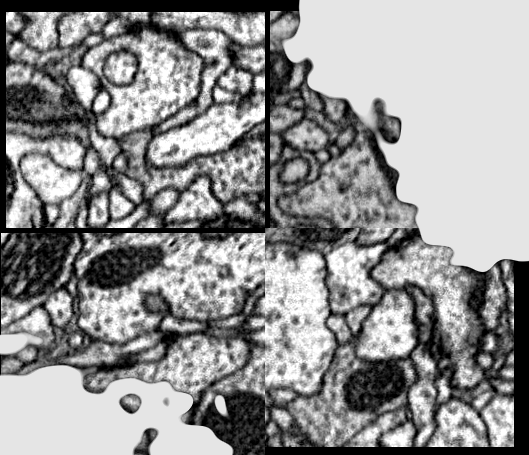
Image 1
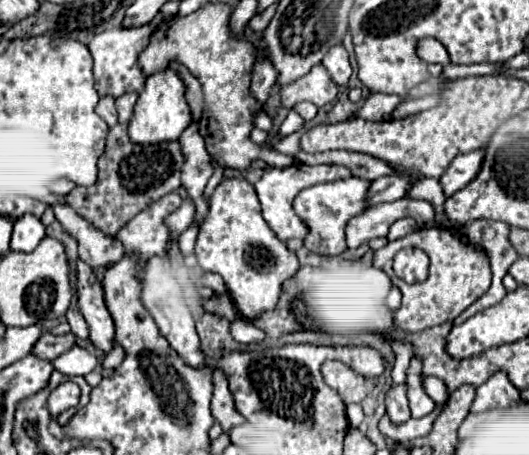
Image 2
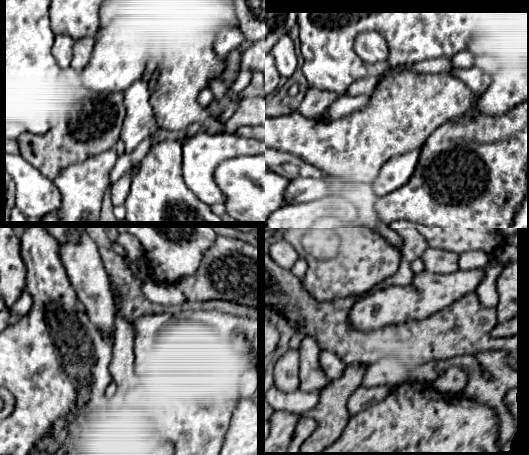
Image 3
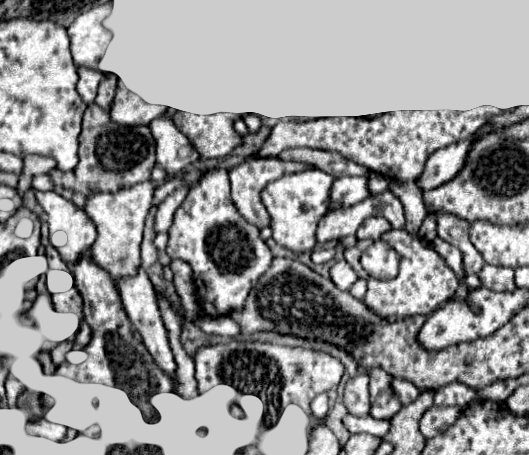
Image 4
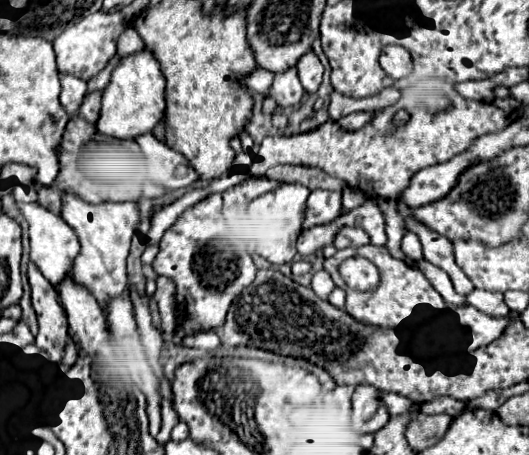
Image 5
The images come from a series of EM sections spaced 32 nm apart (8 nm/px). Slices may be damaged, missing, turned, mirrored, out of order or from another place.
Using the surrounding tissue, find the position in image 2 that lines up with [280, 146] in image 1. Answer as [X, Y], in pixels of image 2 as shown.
[49, 374]

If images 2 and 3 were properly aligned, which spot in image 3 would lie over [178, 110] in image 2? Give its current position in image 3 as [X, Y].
[133, 59]

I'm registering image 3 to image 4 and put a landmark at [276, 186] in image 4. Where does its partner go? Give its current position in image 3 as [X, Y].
[227, 165]

